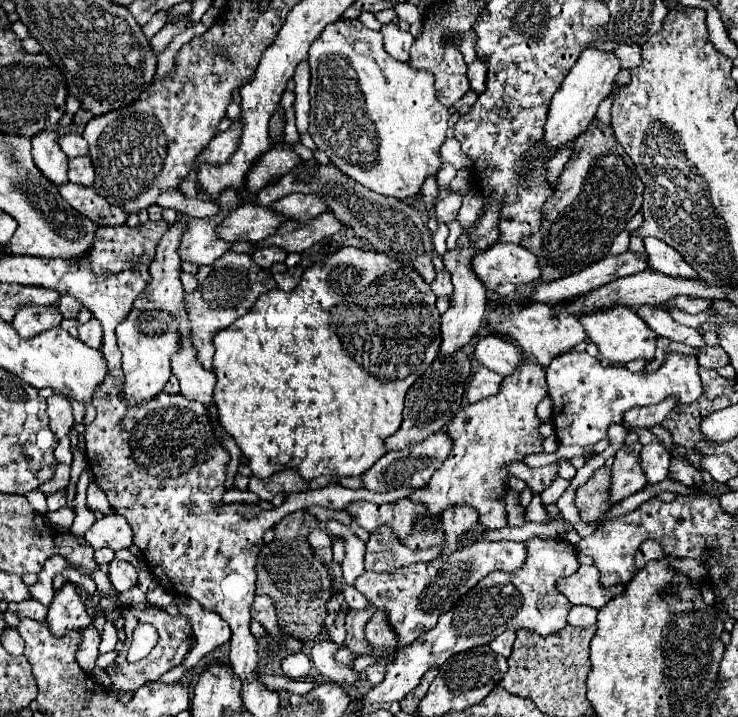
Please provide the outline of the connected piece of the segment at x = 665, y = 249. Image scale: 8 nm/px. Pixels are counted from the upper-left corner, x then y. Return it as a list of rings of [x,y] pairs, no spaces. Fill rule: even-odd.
[[[645,238],[645,250],[649,254],[649,266],[665,276],[697,280],[697,272],[679,256],[677,250],[657,238]]]

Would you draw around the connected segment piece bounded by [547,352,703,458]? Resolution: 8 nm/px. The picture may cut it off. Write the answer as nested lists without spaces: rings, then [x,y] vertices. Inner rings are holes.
[[[587,352],[557,356],[547,368],[547,384],[553,400],[553,424],[559,442],[581,446],[585,458],[595,456],[593,446],[607,438],[609,424],[619,424],[629,408],[657,404],[667,396],[677,396],[679,404],[695,402],[703,392],[697,370],[699,364],[695,356],[683,356],[677,352],[667,354],[663,366],[653,374],[629,374],[623,366],[601,366],[599,360]]]

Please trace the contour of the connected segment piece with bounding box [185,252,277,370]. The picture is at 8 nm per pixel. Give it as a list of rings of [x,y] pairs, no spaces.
[[[227,252],[223,254],[215,264],[203,266],[197,272],[199,288],[191,294],[185,294],[185,306],[191,318],[191,332],[193,332],[193,344],[199,356],[199,362],[207,368],[213,370],[213,336],[215,332],[227,328],[233,324],[237,318],[249,312],[249,308],[255,304],[255,300],[277,288],[273,276],[269,270],[259,268],[249,254],[235,254]]]

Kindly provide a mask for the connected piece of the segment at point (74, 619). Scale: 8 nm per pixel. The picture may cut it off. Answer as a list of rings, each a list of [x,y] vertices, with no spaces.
[[[65,584],[53,598],[53,604],[49,608],[47,626],[49,632],[55,638],[63,638],[65,634],[73,630],[83,630],[91,624],[89,614],[85,612],[85,606],[75,592],[73,584]]]

